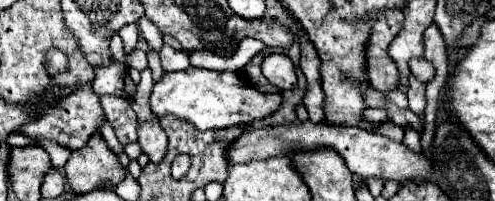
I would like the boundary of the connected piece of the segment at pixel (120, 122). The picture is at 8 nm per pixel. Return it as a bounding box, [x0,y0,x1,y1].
[99,97,137,145]

